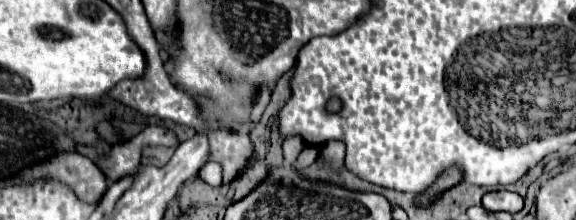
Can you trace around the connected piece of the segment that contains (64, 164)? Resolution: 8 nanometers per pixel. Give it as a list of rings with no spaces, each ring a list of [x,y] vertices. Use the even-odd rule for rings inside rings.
[[[58,154],[44,166],[34,168],[34,172],[70,186],[70,190],[88,204],[100,202],[108,190],[106,176],[98,172],[86,156],[80,154]]]

